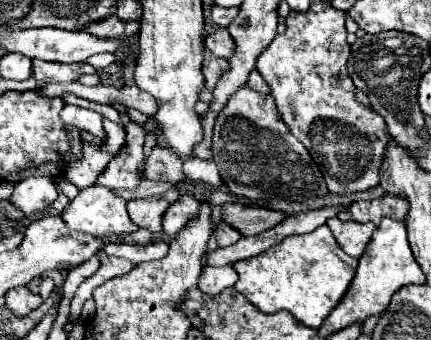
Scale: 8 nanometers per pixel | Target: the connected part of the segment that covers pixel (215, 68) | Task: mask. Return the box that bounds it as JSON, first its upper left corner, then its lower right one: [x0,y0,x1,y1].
[202,48,228,90]

